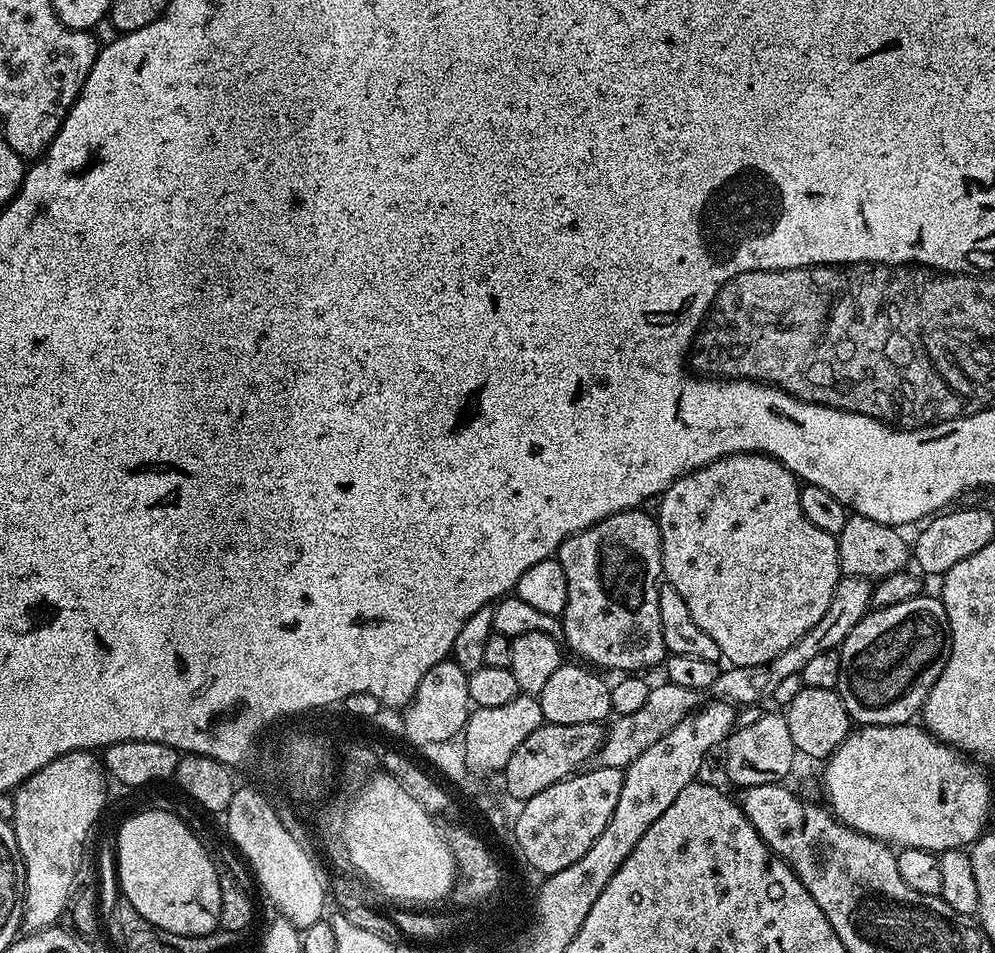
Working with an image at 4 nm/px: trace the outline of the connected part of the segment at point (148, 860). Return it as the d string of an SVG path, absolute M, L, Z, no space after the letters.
M152 808L149 812L136 812L124 825L120 828L120 833L116 836L116 848L114 847L114 859L118 869L118 885L122 891L123 899L130 902L130 906L134 906L134 910L138 912L142 919L148 924L158 926L162 930L170 930L170 934L182 934L183 936L208 936L220 928L219 922L219 882L218 874L215 873L214 862L209 856L209 849L204 848L201 837L193 832L191 828L178 815L175 816L172 812L163 812L160 808Z

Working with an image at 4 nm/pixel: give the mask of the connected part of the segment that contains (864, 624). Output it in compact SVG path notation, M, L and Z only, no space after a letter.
M921 594L910 598L910 602L898 602L898 606L872 608L840 645L840 673L836 688L857 725L907 724L921 715L934 682L938 682L938 674L942 674L946 666L950 647L944 601L932 596Z

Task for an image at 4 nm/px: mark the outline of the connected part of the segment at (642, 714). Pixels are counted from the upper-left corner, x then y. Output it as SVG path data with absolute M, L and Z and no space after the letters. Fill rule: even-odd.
M661 682L657 688L656 685L649 687L648 697L646 703L642 705L642 710L634 710L634 714L616 716L607 725L602 746L596 751L594 757L595 767L621 770L628 768L630 762L634 762L634 758L638 758L638 754L643 754L649 746L654 746L654 742L658 742L658 738L662 738L664 734L674 730L674 726L678 726L678 722L682 722L682 718L695 712L701 703L701 693L686 686L674 686Z

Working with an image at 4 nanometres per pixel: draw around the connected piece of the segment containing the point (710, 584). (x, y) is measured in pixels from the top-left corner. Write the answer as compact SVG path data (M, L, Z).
M739 452L737 456L723 456L721 460L715 460L706 465L705 468L698 468L694 472L687 472L686 475L680 476L666 491L659 497L660 512L658 511L658 523L660 526L660 562L662 565L663 579L674 590L678 590L682 602L686 602L686 606L690 609L690 614L694 618L694 622L698 622L698 626L702 626L702 630L706 630L706 634L710 634L710 638L714 638L714 646L718 646L721 657L732 666L762 666L766 662L770 662L774 658L778 658L778 654L782 654L786 650L790 650L790 646L794 646L794 642L798 642L798 638L802 638L802 634L806 634L806 630L810 630L810 626L814 626L822 618L822 614L826 614L826 606L830 606L830 598L834 598L834 586L838 586L841 578L840 563L838 562L838 546L836 545L836 537L826 534L826 530L818 530L818 526L814 526L814 522L810 522L806 518L806 514L802 514L802 502L800 501L801 485L798 483L797 477L793 476L790 470L786 470L786 466L782 466L774 458L763 456L760 452Z

